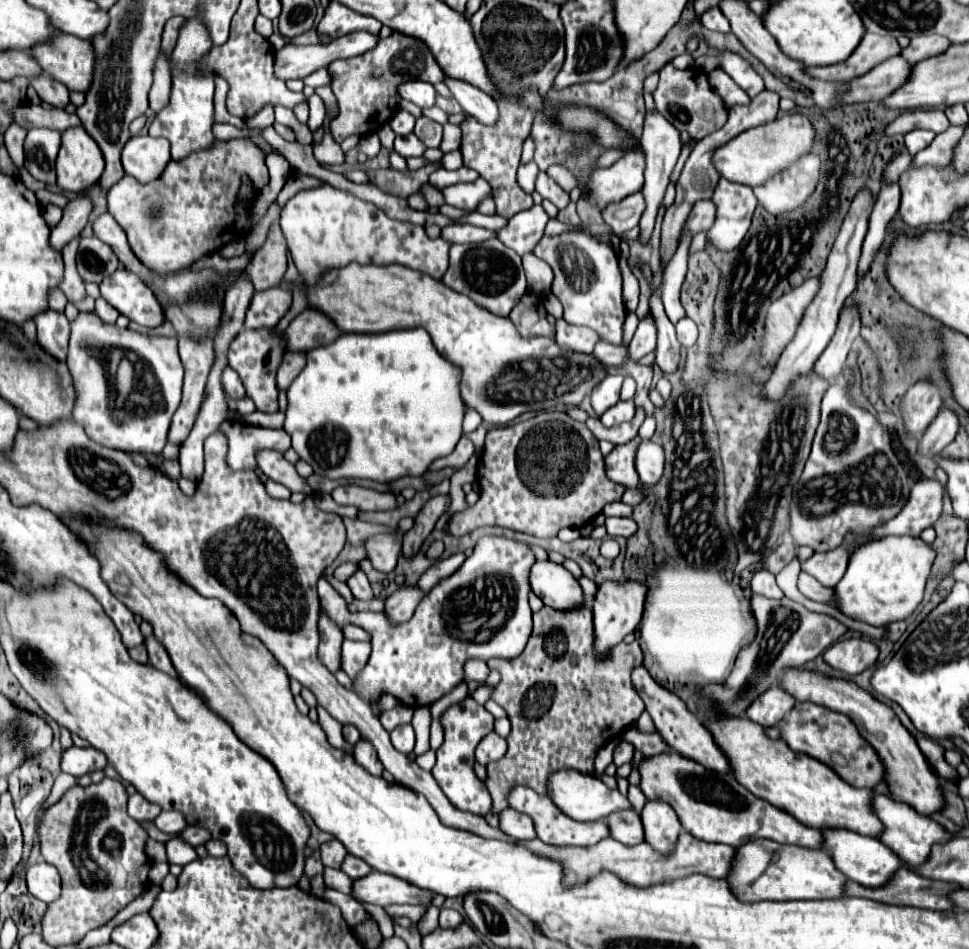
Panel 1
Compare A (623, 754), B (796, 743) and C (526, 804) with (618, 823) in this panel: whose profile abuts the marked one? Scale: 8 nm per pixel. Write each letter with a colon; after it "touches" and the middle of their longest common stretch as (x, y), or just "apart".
A: apart
B: apart
C: touches (607, 827)

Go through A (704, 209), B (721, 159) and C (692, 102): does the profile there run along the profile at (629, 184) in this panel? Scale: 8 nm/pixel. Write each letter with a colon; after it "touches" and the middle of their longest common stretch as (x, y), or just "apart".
A: apart
B: apart
C: apart

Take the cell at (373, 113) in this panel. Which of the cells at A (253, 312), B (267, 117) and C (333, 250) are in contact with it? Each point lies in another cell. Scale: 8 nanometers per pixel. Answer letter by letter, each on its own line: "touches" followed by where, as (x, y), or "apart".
A: apart
B: apart
C: apart

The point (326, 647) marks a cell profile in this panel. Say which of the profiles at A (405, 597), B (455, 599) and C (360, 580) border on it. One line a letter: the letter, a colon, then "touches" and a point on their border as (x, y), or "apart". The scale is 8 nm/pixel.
A: apart
B: touches (331, 619)
C: apart

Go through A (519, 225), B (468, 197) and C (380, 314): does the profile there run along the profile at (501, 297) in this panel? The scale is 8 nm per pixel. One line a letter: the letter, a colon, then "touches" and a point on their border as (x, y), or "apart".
A: touches (508, 247)
B: apart
C: touches (472, 300)

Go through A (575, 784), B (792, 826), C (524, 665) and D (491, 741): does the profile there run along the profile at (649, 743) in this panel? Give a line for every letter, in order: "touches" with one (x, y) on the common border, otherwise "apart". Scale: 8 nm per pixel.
A: apart
B: touches (657, 754)
C: touches (627, 728)
D: apart

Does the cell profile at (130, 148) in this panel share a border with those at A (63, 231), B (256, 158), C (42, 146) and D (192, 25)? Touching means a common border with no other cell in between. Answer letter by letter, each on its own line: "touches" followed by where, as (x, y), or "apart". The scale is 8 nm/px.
A: apart
B: touches (151, 180)
C: apart
D: touches (164, 138)

